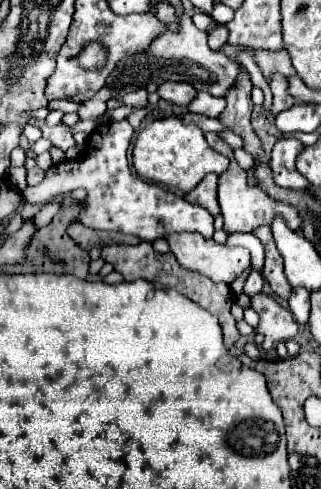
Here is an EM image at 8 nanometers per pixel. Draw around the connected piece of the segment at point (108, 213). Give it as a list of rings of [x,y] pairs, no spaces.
[[[128,120],[96,126],[88,136],[84,154],[78,160],[64,160],[48,168],[46,178],[40,182],[40,186],[24,190],[24,200],[46,204],[56,198],[56,188],[84,188],[88,192],[88,198],[80,222],[92,230],[134,234],[146,242],[154,242],[172,232],[198,232],[204,238],[212,238],[214,218],[206,208],[188,204],[182,196],[166,192],[164,188],[148,184],[140,180],[140,176],[132,174],[126,160],[132,134],[134,128]]]

